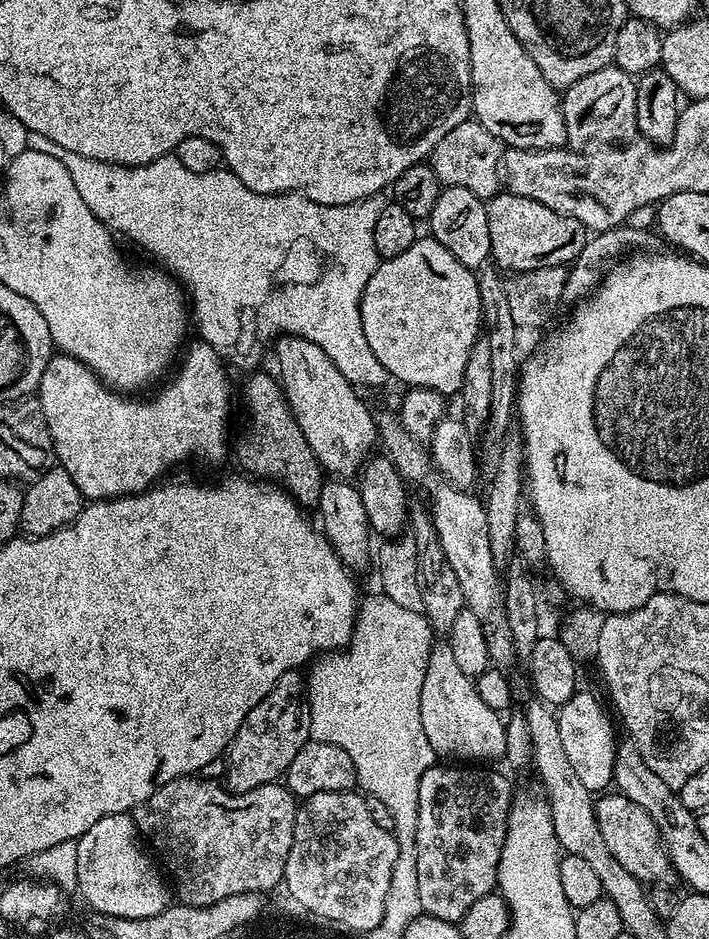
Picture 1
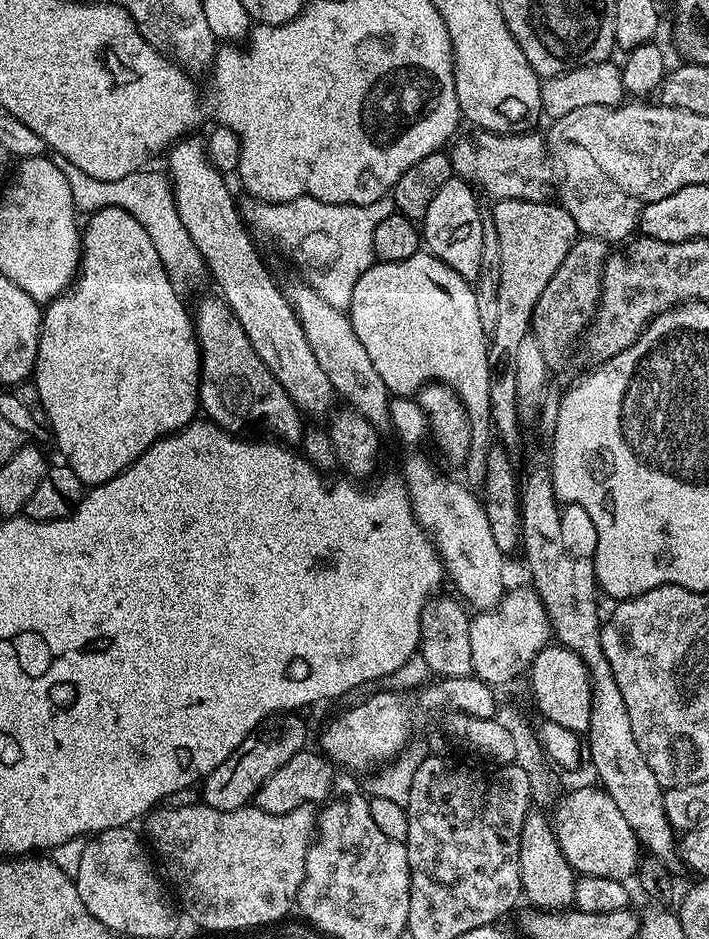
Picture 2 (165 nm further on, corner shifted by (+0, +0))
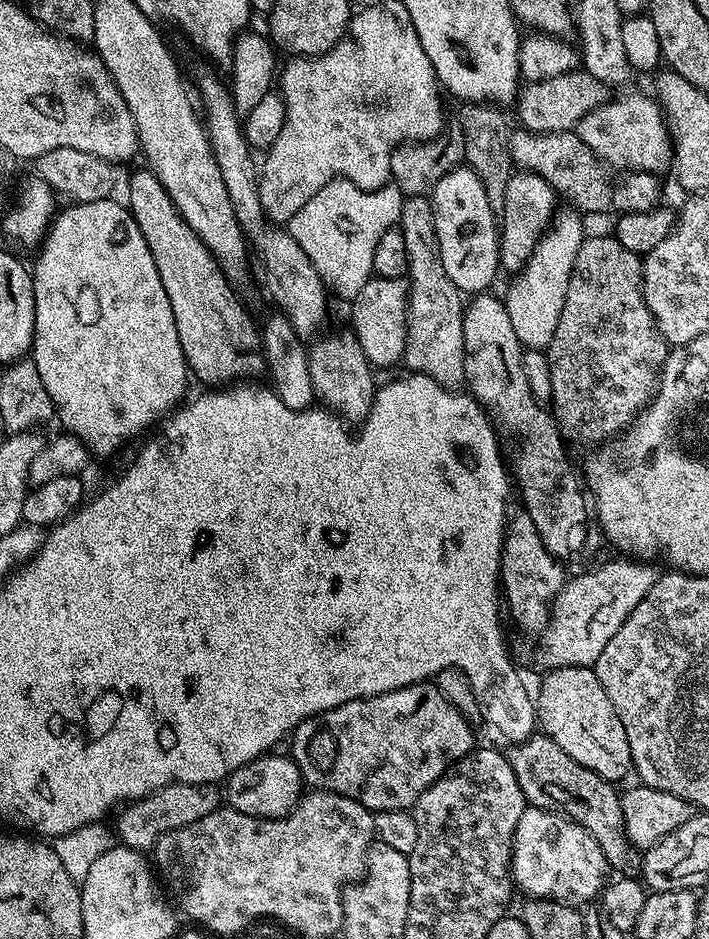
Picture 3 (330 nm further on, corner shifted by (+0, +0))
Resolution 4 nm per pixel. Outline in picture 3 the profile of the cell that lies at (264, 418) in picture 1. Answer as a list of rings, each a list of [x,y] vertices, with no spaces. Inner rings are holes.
[[[143,171],[134,173],[128,180],[126,207],[134,222],[138,222],[146,246],[150,246],[154,266],[158,266],[158,278],[162,278],[162,290],[166,290],[166,298],[170,298],[174,310],[174,324],[178,326],[189,373],[208,384],[204,386],[228,386],[245,378],[256,378],[266,368],[258,324],[240,305],[232,289],[233,281],[225,278],[202,238],[182,218],[170,194],[166,194],[166,186],[158,182],[152,171]]]

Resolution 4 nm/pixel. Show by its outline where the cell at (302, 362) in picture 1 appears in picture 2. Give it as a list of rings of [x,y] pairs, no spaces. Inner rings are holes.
[[[181,138],[166,152],[166,175],[172,182],[178,218],[182,218],[182,226],[186,226],[207,271],[212,271],[220,287],[219,295],[238,318],[242,330],[246,330],[246,338],[250,338],[250,346],[254,346],[258,358],[266,362],[301,413],[309,417],[327,417],[333,411],[334,401],[330,378],[322,366],[318,366],[318,358],[314,356],[314,350],[310,350],[310,342],[306,342],[306,334],[292,309],[291,299],[280,293],[259,250],[252,245],[237,197],[232,197],[224,181],[227,180],[225,173],[208,161],[205,145],[192,139]]]

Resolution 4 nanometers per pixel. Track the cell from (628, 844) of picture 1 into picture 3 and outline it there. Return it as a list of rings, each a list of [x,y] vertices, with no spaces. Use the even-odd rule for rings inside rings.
[[[528,806],[522,818],[518,818],[518,826],[514,830],[510,875],[513,885],[519,891],[521,888],[525,897],[553,902],[580,902],[576,900],[595,901],[599,897],[610,879],[610,869],[606,854],[602,854],[602,846],[598,846],[596,839],[581,824],[574,823],[559,811]]]

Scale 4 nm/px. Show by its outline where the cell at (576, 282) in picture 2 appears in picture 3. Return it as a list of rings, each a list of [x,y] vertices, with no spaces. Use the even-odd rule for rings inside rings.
[[[589,235],[582,246],[578,246],[578,256],[574,258],[574,268],[566,286],[566,302],[558,318],[558,330],[554,330],[554,338],[546,349],[548,384],[552,387],[550,408],[560,435],[568,442],[577,440],[580,444],[600,444],[631,429],[633,420],[653,399],[669,351],[670,345],[656,329],[654,318],[644,301],[644,265],[641,257],[626,250],[615,235]]]

